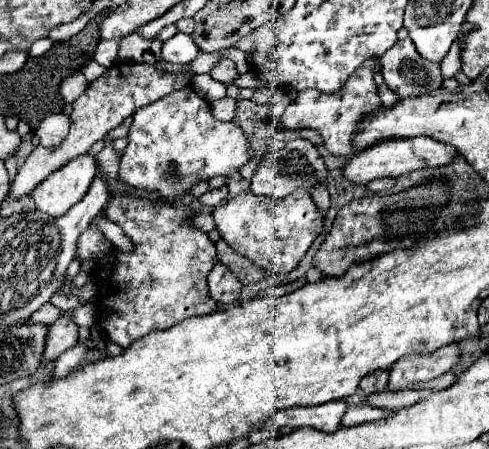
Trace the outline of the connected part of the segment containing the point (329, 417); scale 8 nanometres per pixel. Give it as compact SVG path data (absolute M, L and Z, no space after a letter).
M331 400L329 404L319 404L317 408L289 408L285 412L277 412L277 424L283 426L309 426L323 432L335 432L341 424L341 418L347 410L343 400Z

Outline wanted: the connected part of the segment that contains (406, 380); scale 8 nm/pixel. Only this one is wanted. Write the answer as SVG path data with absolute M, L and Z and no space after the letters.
M447 344L431 354L409 354L397 360L389 370L389 388L399 390L415 382L439 378L449 372L461 358L463 350L459 344Z

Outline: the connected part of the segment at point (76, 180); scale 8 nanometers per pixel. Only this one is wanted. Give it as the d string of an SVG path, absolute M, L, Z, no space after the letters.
M83 154L69 160L31 192L35 208L49 216L63 216L87 194L95 174L97 160L93 154Z

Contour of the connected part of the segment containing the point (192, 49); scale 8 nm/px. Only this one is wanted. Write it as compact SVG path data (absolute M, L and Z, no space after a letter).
M177 32L173 38L161 44L161 58L171 64L189 64L199 56L199 48L189 34Z

